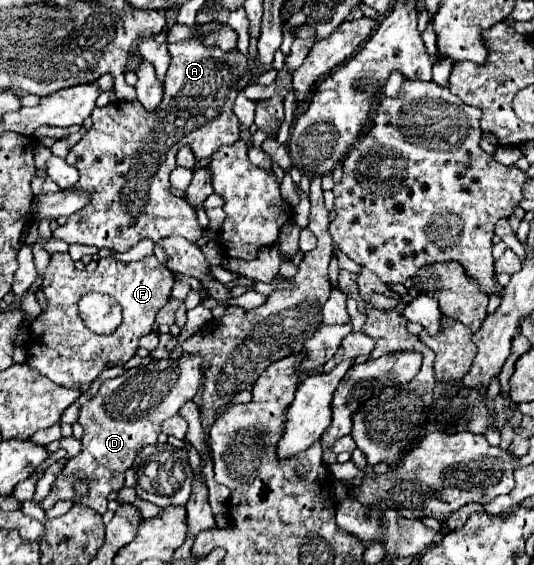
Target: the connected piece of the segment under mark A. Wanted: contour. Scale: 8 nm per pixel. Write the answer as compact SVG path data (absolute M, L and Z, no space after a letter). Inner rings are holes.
M181 40L169 44L167 48L171 54L171 64L165 74L163 100L157 110L147 112L141 104L125 100L115 100L103 108L93 110L93 128L67 154L67 162L79 170L79 180L73 190L89 192L91 200L89 206L71 214L67 218L67 224L59 226L53 232L53 238L65 240L67 244L87 244L125 252L143 238L159 242L165 236L177 234L187 238L189 242L197 242L203 236L195 210L183 198L173 198L169 194L169 174L175 168L175 156L179 148L197 142L189 138L203 138L203 144L207 148L205 156L211 156L223 144L233 144L239 140L239 120L233 114L233 102L239 94L237 82L247 70L247 62L239 52L233 52L229 56L219 48L209 48L205 44L201 46L199 40Z

